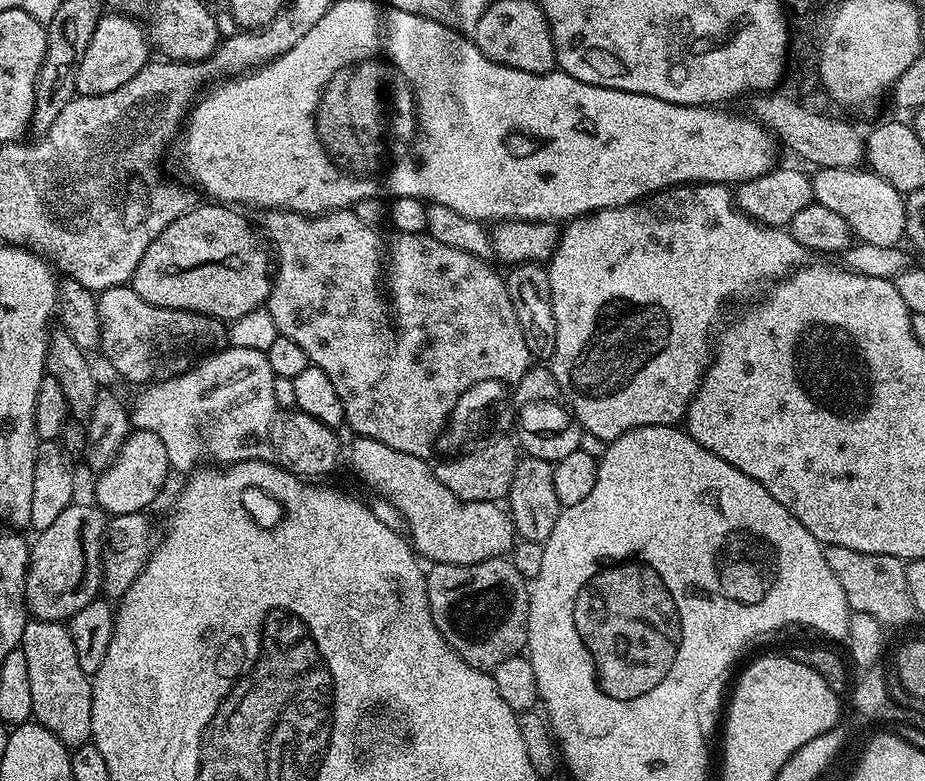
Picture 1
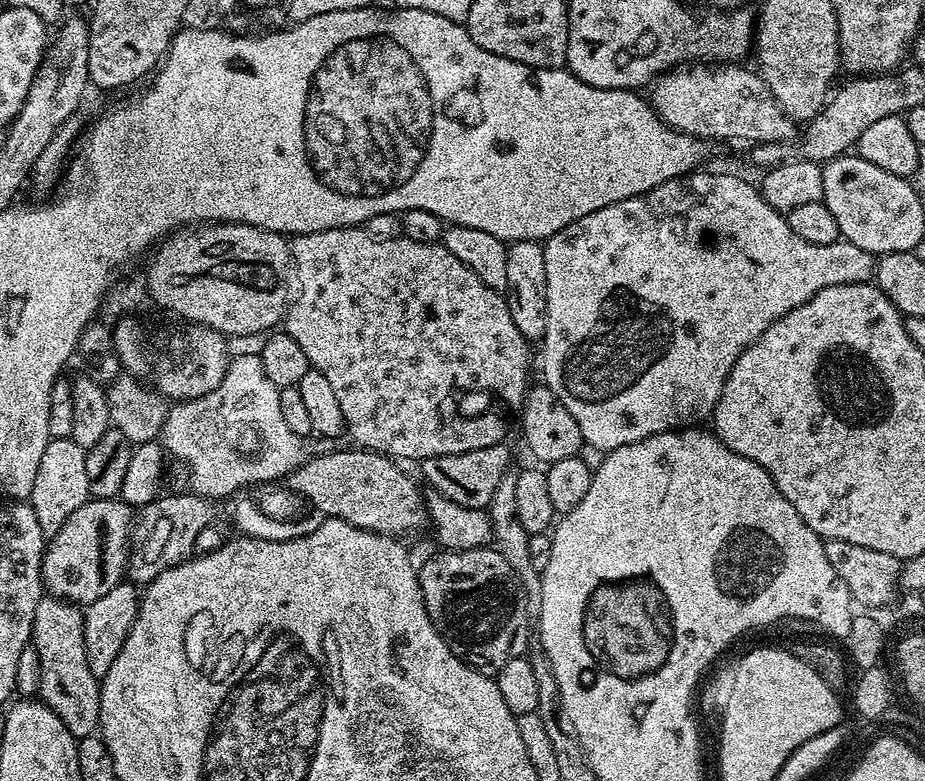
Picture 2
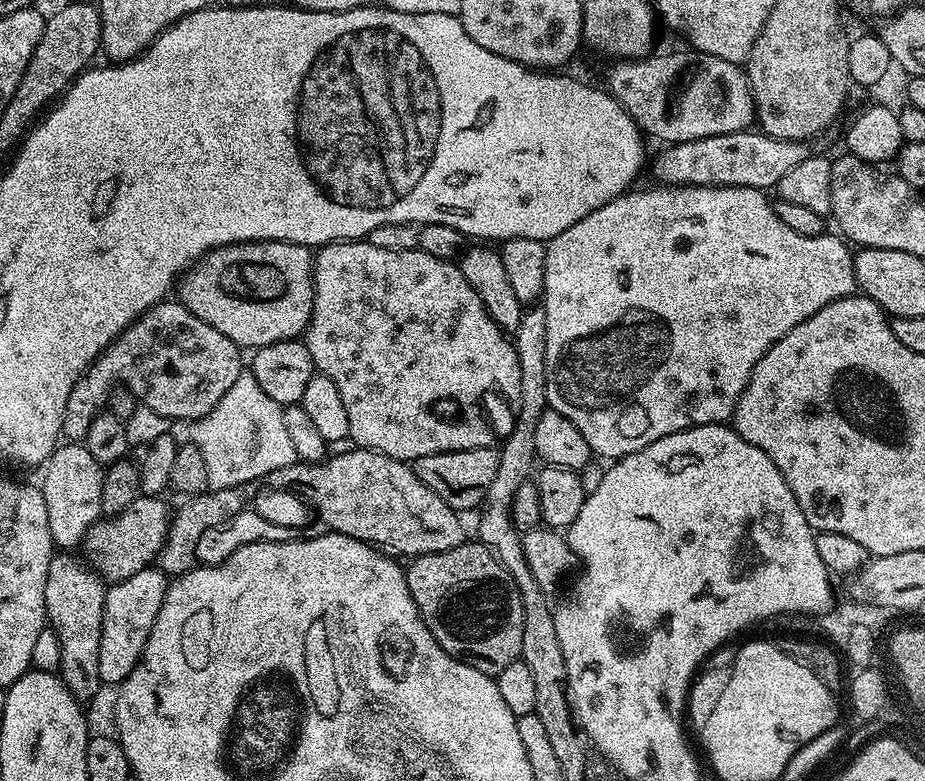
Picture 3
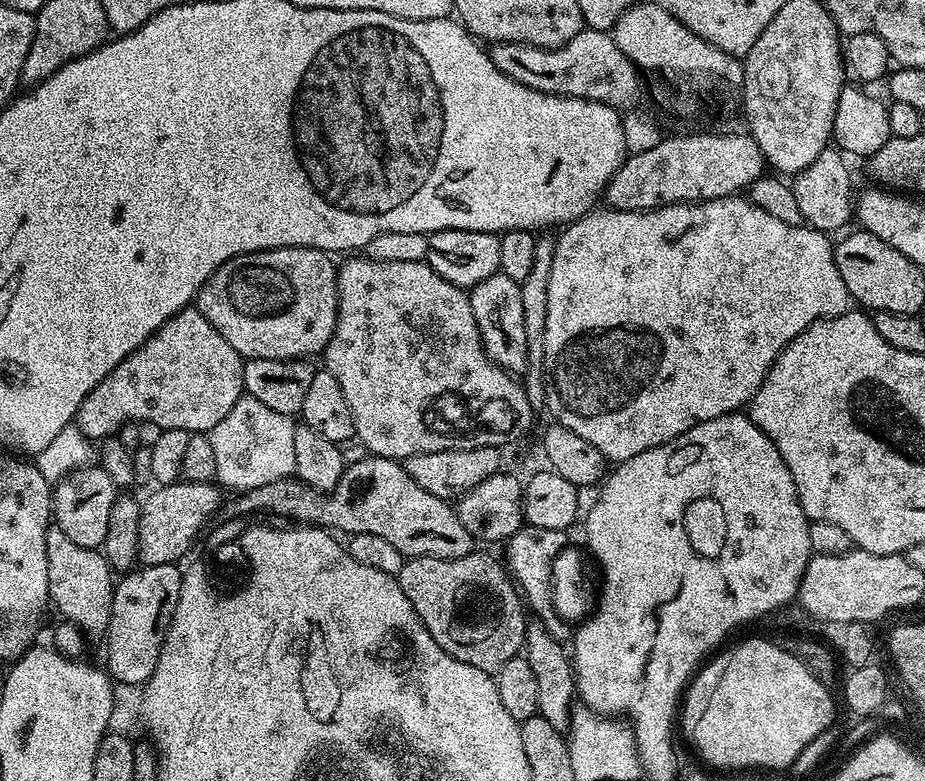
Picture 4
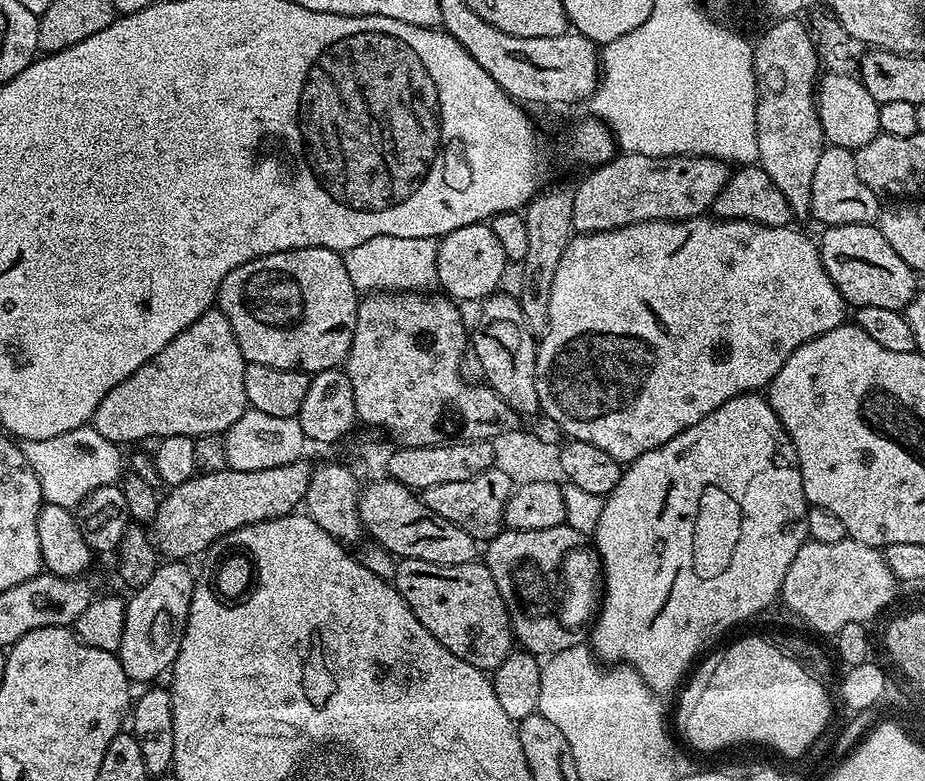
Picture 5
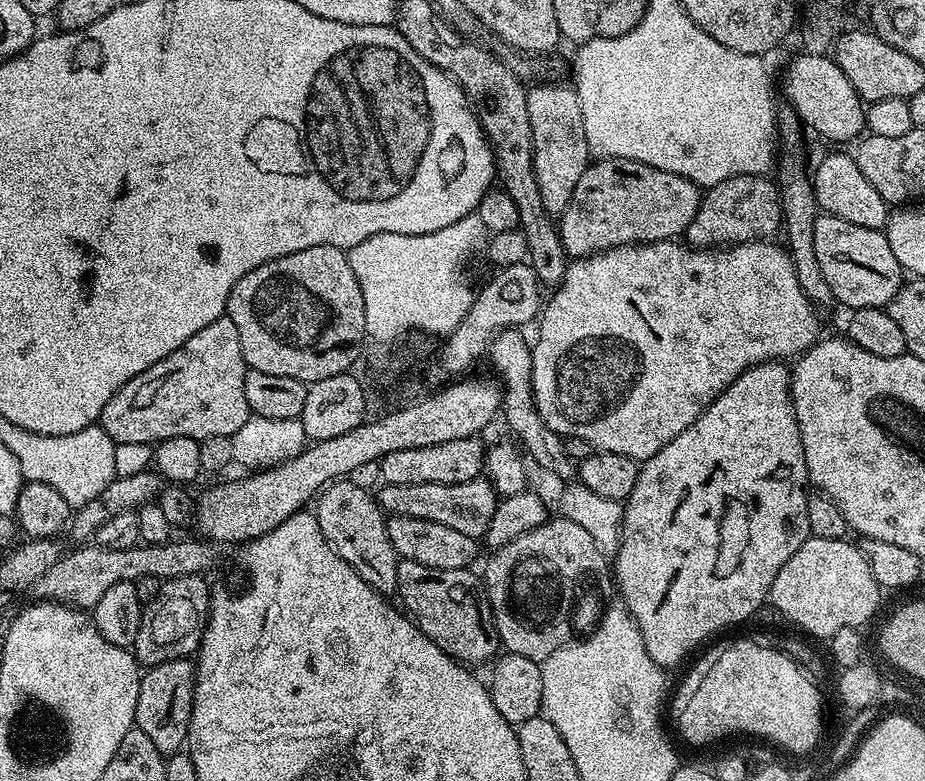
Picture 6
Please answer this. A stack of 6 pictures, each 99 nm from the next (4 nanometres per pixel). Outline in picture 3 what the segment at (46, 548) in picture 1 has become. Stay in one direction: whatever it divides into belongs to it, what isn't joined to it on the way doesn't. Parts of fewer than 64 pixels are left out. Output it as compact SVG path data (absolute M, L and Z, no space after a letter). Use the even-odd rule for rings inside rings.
M140 494L121 513L90 526L82 541L87 567L105 582L128 580L130 574L138 574L159 557L169 527L170 507L164 498Z

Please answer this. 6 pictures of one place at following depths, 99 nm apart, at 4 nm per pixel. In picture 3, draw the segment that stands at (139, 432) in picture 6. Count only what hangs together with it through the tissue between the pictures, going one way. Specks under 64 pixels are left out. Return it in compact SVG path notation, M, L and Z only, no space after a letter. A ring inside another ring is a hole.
M172 298L166 299L133 320L132 325L124 329L124 333L117 336L112 345L101 356L97 356L96 361L80 375L78 382L74 382L74 388L66 398L66 408L60 423L63 439L68 442L83 441L86 430L90 430L90 422L94 422L94 418L105 411L107 395L117 386L128 388L141 405L164 416L169 422L198 420L214 410L222 402L222 396L230 390L230 386L237 382L242 373L240 356L242 349L230 342L226 334L218 334L214 326L206 326L206 322L190 314L184 304Z

